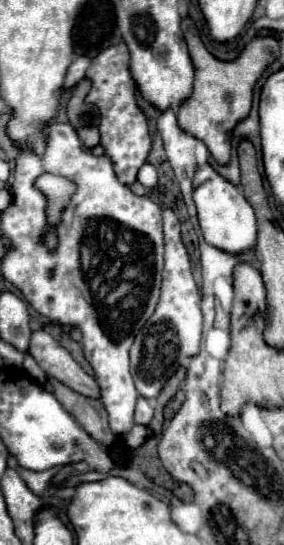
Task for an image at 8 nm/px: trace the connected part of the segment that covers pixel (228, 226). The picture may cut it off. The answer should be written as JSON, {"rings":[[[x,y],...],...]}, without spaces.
{"rings":[[[209,164],[199,168],[193,178],[193,200],[197,206],[199,226],[203,232],[203,238],[209,246],[219,248],[227,254],[243,254],[255,246],[257,240],[257,226],[255,226],[255,214],[247,198],[243,196],[241,188],[233,186],[225,178],[221,178]]]}

